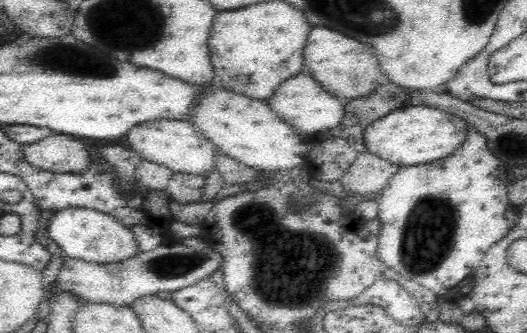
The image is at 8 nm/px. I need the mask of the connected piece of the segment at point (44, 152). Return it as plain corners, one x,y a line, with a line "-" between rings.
50,135
32,144
21,144
23,158
34,167
60,173
80,173
92,159
80,139

